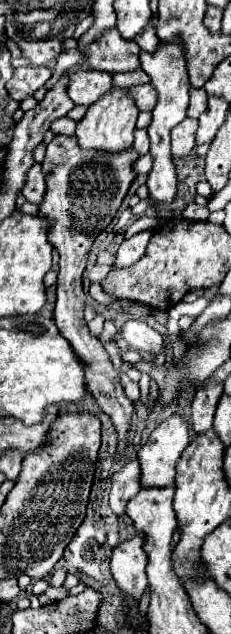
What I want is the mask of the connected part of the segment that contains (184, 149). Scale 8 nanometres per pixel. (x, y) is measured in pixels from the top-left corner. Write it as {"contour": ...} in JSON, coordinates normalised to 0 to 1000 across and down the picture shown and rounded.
{"contour":[[[805,186],[740,207],[740,243],[753,249],[797,249],[831,243],[848,230],[840,224],[848,205],[857,205],[857,189]]]}

